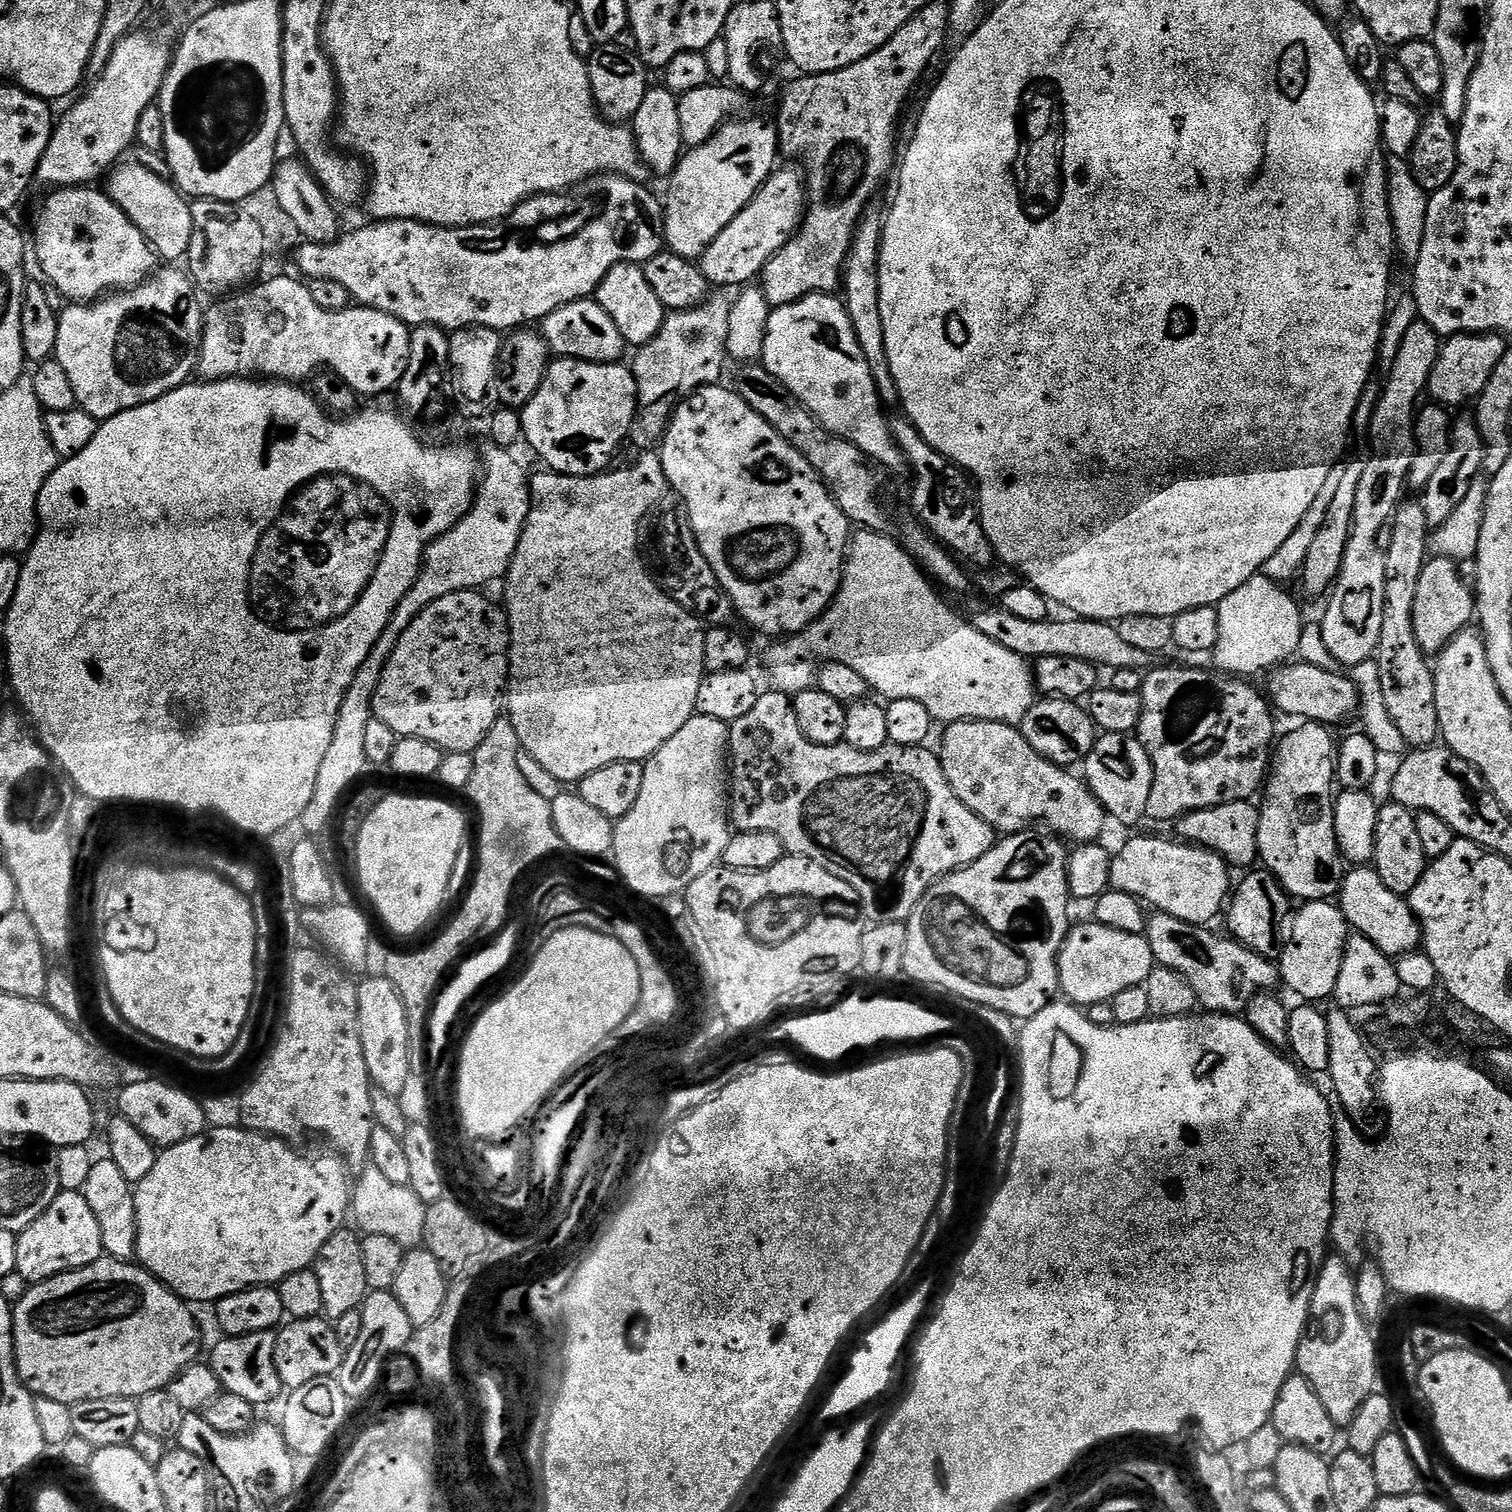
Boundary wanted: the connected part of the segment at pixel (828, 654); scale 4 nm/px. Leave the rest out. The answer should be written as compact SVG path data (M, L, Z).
M860 530L857 533L857 536L855 533L851 537L848 546L846 567L844 569L844 577L840 583L840 592L835 600L829 604L828 609L817 620L813 620L803 632L797 632L791 638L784 638L779 642L769 643L772 645L769 646L768 653L765 654L762 664L771 675L771 683L776 686L783 685L780 683L783 682L785 676L786 679L793 680L796 684L783 685L783 692L791 697L797 696L801 686L811 685L815 681L818 675L818 665L821 662L831 662L833 664L841 664L842 666L850 666L850 670L855 670L857 674L862 674L862 678L866 678L869 689L873 693L877 692L877 694L875 693L877 697L884 696L880 698L883 698L885 701L897 700L898 698L914 698L914 702L922 702L922 706L926 706L926 710L930 710L933 721L940 723L941 720L941 725L947 726L959 720L999 720L1006 724L1019 726L1038 699L1034 683L1034 672L1030 667L1029 661L1025 660L1023 656L1014 654L1014 650L1006 650L1006 646L998 646L998 642L990 642L990 638L986 638L986 634L979 632L965 617L963 620L939 596L941 593L937 591L933 581L925 575L920 565L904 551L903 547L893 537L893 541L891 540L891 535L883 532L869 532L867 530Z

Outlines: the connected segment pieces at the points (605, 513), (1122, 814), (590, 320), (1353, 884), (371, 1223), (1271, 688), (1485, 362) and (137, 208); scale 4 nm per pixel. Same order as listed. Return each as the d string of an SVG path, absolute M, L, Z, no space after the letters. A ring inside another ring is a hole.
M659 451L642 453L640 460L633 462L632 468L620 468L617 472L605 470L595 476L564 476L560 472L543 471L531 477L532 509L503 585L502 604L506 609L510 633L506 716L518 734L521 749L534 754L536 761L565 786L576 786L582 778L586 778L586 774L594 774L594 770L602 770L602 766L610 766L610 762L646 762L662 745L670 742L670 738L674 738L674 734L678 734L678 730L682 730L692 716L697 715L698 686L706 674L702 654L706 628L692 613L669 598L654 576L652 580L651 574L644 569L646 560L642 555L640 523L655 506L656 499L668 488Z
M1105 732L1090 750L1088 759L1083 761L1083 779L1109 817L1120 824L1136 824L1148 815L1146 802L1150 802L1152 785L1152 763L1148 752L1139 738L1126 738L1122 732Z
M595 298L575 300L554 310L542 321L542 335L548 351L556 358L588 360L592 364L615 364L626 351L626 345L614 318L602 310Z
M1356 866L1345 875L1338 895L1338 906L1343 910L1344 919L1353 933L1370 938L1378 950L1390 957L1399 958L1421 947L1420 922L1412 913L1412 907L1405 897L1394 894L1394 890L1386 890L1375 867Z
M368 1161L359 1171L360 1176L357 1184L355 1181L352 1195L350 1198L350 1210L352 1218L355 1218L357 1224L363 1229L365 1235L373 1236L380 1234L382 1237L394 1238L394 1242L398 1242L406 1250L412 1250L419 1247L424 1241L426 1209L427 1205L418 1198L415 1191L403 1184L396 1184L389 1181L383 1176L382 1170L378 1169L373 1162Z
M1294 664L1280 666L1268 677L1266 696L1274 705L1277 713L1285 712L1288 716L1297 716L1300 722L1315 722L1325 726L1333 726L1347 716L1357 715L1360 695L1355 682L1347 675L1339 676L1328 668L1319 668L1316 664ZM1276 703L1276 704L1275 704ZM1280 711L1280 712L1279 712Z
M1469 334L1467 336L1447 337L1440 345L1438 362L1430 370L1427 395L1437 404L1449 410L1456 410L1459 404L1475 401L1482 394L1494 366L1502 362L1502 354L1510 347L1509 341L1500 334ZM1432 395L1432 396L1431 396Z
M121 163L107 177L107 180L109 179L106 185L108 195L127 214L130 222L134 222L138 230L142 230L142 234L152 245L153 252L161 261L183 261L188 255L191 242L191 203L185 199L171 179L163 180L158 173L151 172L144 164L123 164Z

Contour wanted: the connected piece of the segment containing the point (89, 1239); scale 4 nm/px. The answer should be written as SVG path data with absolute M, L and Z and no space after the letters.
M61 1191L50 1202L50 1206L26 1230L16 1237L18 1262L16 1273L25 1279L28 1286L40 1284L73 1268L85 1268L105 1255L102 1246L102 1230L90 1202L86 1202L83 1191Z

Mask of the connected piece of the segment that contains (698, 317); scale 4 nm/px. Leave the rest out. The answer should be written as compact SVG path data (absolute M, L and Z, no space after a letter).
M713 295L699 304L697 308L683 308L680 312L669 311L662 322L662 330L648 344L639 345L635 349L636 357L630 361L630 367L636 379L636 423L635 431L644 436L663 437L668 430L668 421L681 400L692 395L697 388L716 386L721 383L720 375L724 372L724 364L728 360L726 350L726 333L730 326L728 317L729 301Z

